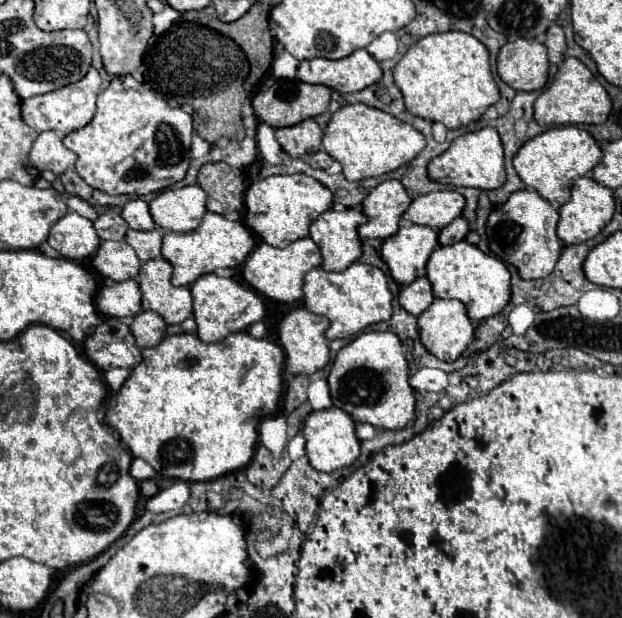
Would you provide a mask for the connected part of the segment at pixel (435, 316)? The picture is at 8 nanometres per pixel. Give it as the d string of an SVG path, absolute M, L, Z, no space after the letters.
M435 298L433 304L417 318L417 326L419 326L419 340L421 340L421 344L435 358L439 358L443 362L457 360L467 350L467 346L471 344L473 332L475 332L475 326L467 318L465 306L459 300L439 300L439 298Z

